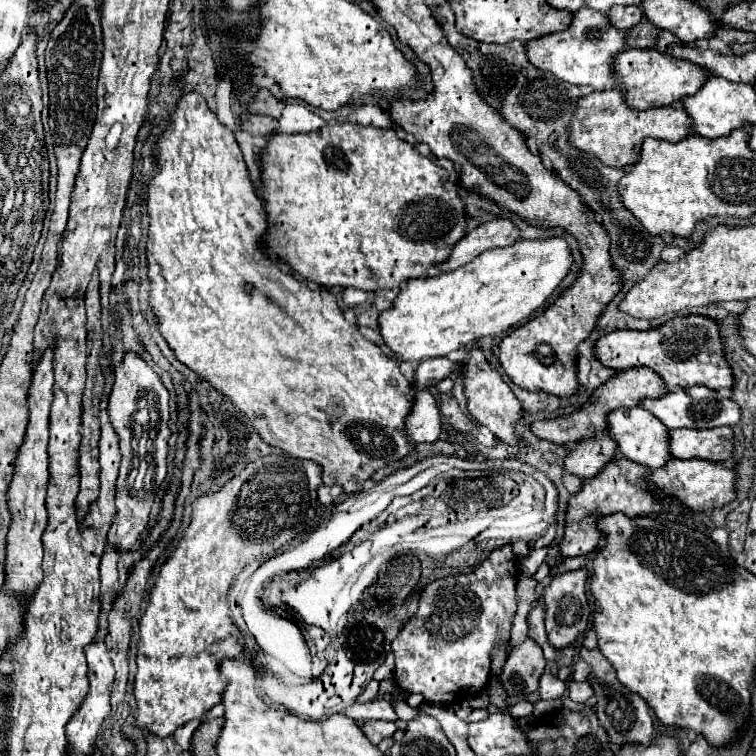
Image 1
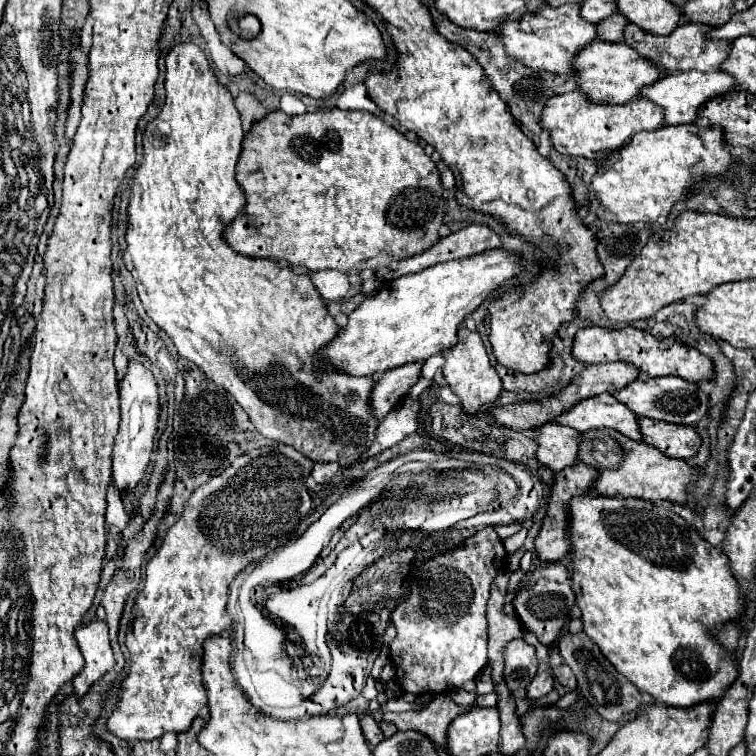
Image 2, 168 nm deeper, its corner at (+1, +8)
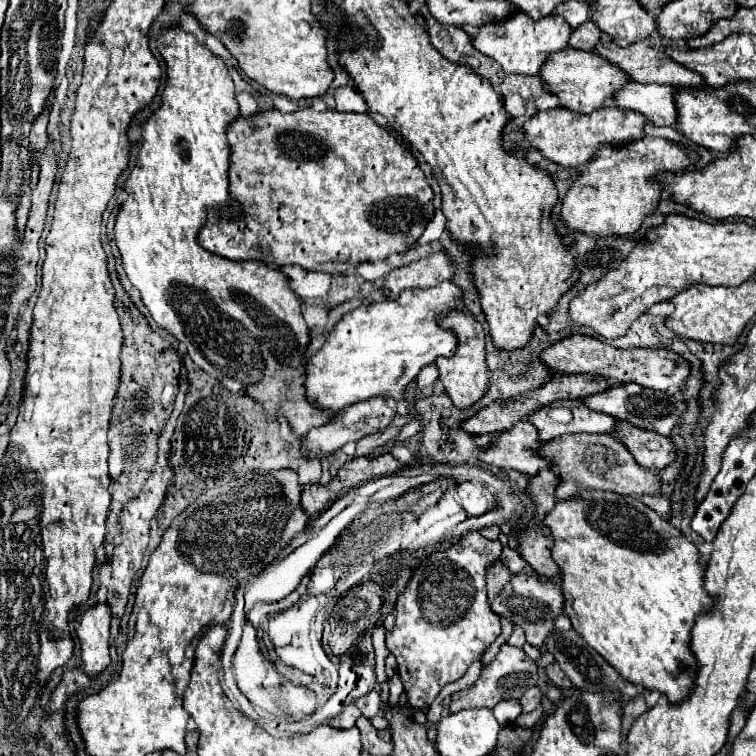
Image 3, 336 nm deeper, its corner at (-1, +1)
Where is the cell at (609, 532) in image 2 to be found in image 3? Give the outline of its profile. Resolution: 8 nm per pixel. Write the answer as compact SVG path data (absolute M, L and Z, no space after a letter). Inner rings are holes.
M589 491L589 493L581 493L581 497L577 499L569 499L569 501L559 501L553 511L545 517L547 527L551 529L553 535L553 559L555 563L561 567L561 589L565 595L565 613L569 613L569 619L573 623L573 629L601 655L605 657L605 661L609 661L623 679L631 681L633 685L639 685L647 691L657 689L661 695L665 695L669 699L669 703L677 705L681 703L691 689L695 689L695 679L699 673L699 663L691 651L691 627L697 615L701 615L703 611L711 609L713 605L713 597L705 591L703 587L703 577L705 577L705 569L701 565L701 553L699 549L685 539L683 533L679 533L679 529L675 529L669 521L665 521L661 515L657 515L653 509L649 509L643 501L639 501L639 497L627 497L627 495L617 495L617 493L605 493L605 491Z

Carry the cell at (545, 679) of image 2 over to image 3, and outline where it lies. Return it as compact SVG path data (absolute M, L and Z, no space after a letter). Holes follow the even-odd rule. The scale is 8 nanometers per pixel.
M531 687L531 689L527 689L527 693L519 701L523 705L523 713L529 713L529 711L533 711L533 709L537 709L541 705L543 693L541 693L539 687Z

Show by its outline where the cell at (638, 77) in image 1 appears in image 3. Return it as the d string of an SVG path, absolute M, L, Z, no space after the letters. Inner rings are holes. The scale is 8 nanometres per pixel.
M563 49L561 53L553 53L547 59L547 65L543 65L541 79L549 85L549 91L555 93L563 107L575 111L575 113L591 113L595 109L605 107L613 95L623 89L627 83L631 83L631 77L623 73L623 69L617 69L611 61L603 59L601 55L593 51L579 51L579 49Z

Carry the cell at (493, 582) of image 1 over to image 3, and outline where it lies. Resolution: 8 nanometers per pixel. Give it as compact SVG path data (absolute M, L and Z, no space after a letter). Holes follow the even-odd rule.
M471 531L461 537L461 541L447 551L431 553L411 575L405 593L397 599L395 605L395 627L387 633L387 647L397 659L397 673L403 681L405 695L409 705L421 709L423 705L431 705L431 701L439 695L441 687L457 681L465 675L473 661L481 659L487 647L501 635L499 617L491 611L487 603L485 591L485 573L501 555L501 543L485 539L479 531Z

